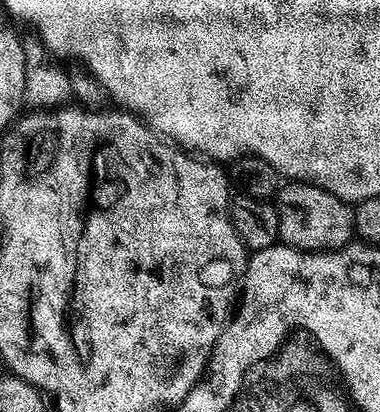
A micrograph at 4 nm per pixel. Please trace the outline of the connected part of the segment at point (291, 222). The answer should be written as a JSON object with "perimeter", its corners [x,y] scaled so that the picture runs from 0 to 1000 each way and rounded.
{"perimeter":[[[758,442],[737,451],[729,476],[734,580],[787,609],[895,609],[926,587],[934,570],[934,524],[926,505],[842,454],[811,444]]]}

